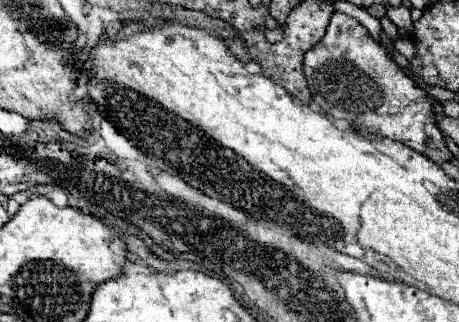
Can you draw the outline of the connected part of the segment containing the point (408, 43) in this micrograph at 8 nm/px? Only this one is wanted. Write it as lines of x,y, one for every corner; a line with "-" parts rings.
398,36
398,38
394,40
394,48
396,48
406,60
410,60
410,56
414,54
414,44
412,44
412,40
410,40
410,38
404,38
404,36

